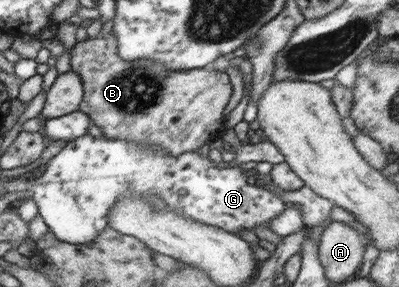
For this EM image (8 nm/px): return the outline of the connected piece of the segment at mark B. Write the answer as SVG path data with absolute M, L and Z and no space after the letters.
M110 33L107 37L91 38L83 40L82 42L76 42L73 48L70 49L70 72L76 73L81 80L84 81L84 100L81 100L78 110L85 113L90 121L93 122L100 131L103 139L113 141L121 140L129 143L137 142L147 146L155 146L155 148L161 148L165 154L169 156L179 156L185 152L198 151L199 146L211 141L211 138L217 134L217 128L219 128L219 122L223 118L223 108L225 104L229 102L229 96L231 96L231 84L229 84L229 78L227 74L209 70L209 69L193 69L188 72L173 72L173 70L165 69L161 64L157 64L151 60L140 59L137 61L125 61L121 60L119 54L116 52L116 38Z

